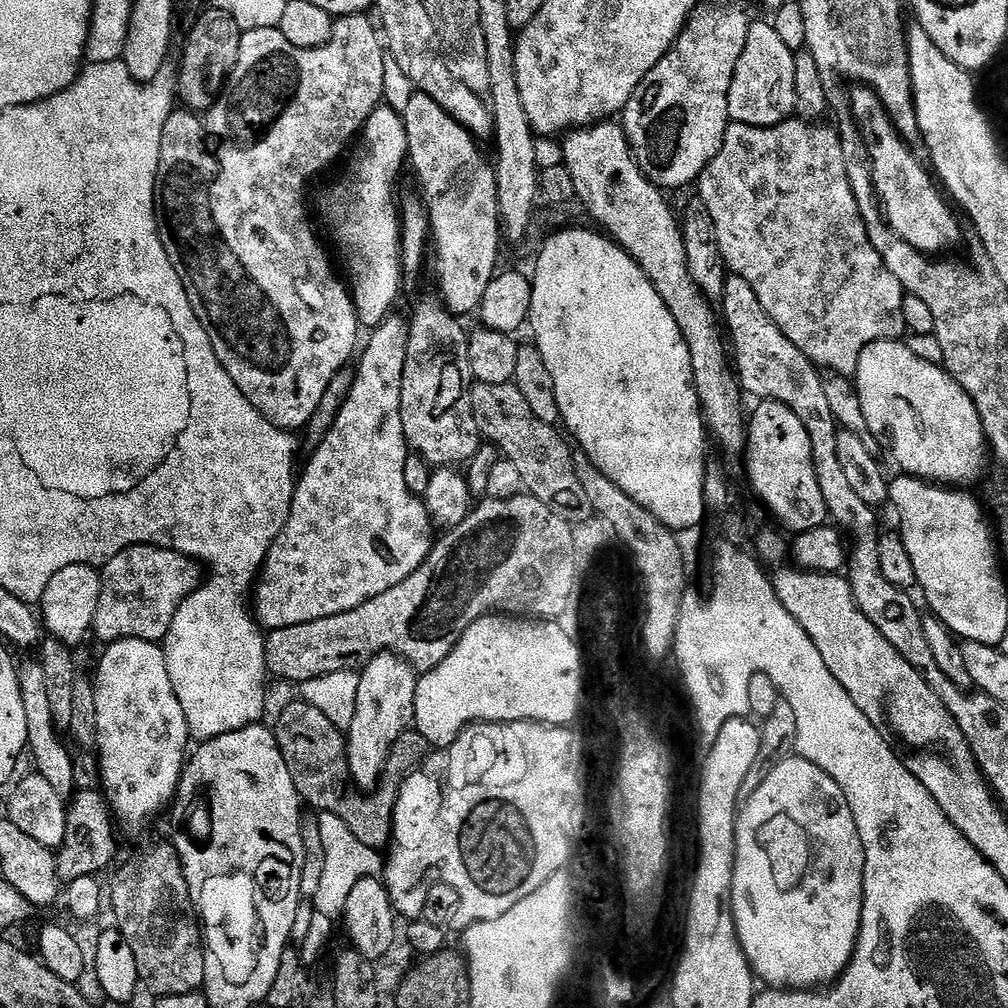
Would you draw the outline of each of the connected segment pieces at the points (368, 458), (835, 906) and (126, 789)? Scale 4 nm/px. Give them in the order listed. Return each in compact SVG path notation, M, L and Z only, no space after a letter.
M389 318L371 333L368 340L368 349L359 357L360 373L354 376L351 391L345 400L340 413L336 415L336 421L323 440L319 441L316 453L308 464L308 469L303 469L296 486L296 497L292 499L292 513L278 538L273 542L268 552L268 559L264 561L262 575L254 589L254 615L265 629L275 630L289 628L290 626L302 626L306 622L318 622L322 618L337 616L343 612L354 610L362 606L367 600L378 598L378 594L386 594L391 588L400 588L404 583L423 566L432 552L432 530L434 523L428 507L421 497L413 496L406 484L406 462L410 455L408 439L402 430L402 374L404 363L408 357L408 327L397 318Z
M795 754L787 757L781 764L774 764L770 774L754 790L752 796L743 801L742 811L736 821L736 865L732 879L732 917L736 919L736 929L740 935L740 945L752 971L761 981L765 980L772 990L820 990L840 979L852 956L856 953L856 944L860 941L860 923L864 910L864 871L866 870L866 854L862 846L862 838L858 834L858 826L854 822L854 814L850 810L850 802L846 802L846 794L814 762L803 760Z
M119 640L107 645L103 651L104 657L94 675L98 702L95 747L100 748L98 772L100 768L100 776L104 779L102 792L121 825L124 823L132 828L144 828L171 800L177 799L180 777L190 752L186 714L182 714L182 702L178 702L178 694L174 694L170 670L166 670L164 649L159 643L151 640Z

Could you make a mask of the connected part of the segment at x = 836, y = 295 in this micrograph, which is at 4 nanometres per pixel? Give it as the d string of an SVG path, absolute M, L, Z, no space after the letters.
M799 118L769 128L729 123L718 154L700 175L698 199L710 210L727 271L750 282L750 290L758 294L758 302L774 326L817 368L852 378L866 346L905 335L902 310L906 293L870 242L868 224L858 210L854 190L850 190L850 178L846 178L839 131L822 125Z

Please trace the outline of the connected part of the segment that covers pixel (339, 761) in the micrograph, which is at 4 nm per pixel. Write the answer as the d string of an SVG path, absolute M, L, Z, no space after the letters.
M297 700L286 710L284 718L274 726L276 741L279 749L282 750L283 760L287 768L295 777L295 788L299 792L301 801L308 807L312 806L313 811L330 814L342 819L347 824L349 830L356 836L362 844L377 851L383 851L392 840L392 819L395 816L397 798L400 796L401 786L404 785L406 778L413 775L417 768L424 764L430 754L430 745L428 740L414 728L404 732L402 738L396 743L396 747L391 752L391 758L387 760L384 767L384 773L381 776L380 783L373 791L373 794L365 794L358 790L353 790L350 785L351 776L348 766L348 747L347 739L341 729L338 729L326 714L319 711L303 700Z

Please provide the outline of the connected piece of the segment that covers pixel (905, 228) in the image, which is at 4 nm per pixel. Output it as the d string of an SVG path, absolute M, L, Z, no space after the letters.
M863 86L853 89L850 111L860 130L868 163L872 166L872 181L883 219L891 228L892 234L902 238L902 242L906 242L914 250L925 254L951 253L948 251L960 240L960 224L952 214L953 207L930 175L929 169L925 165L924 169L915 154L908 149L911 148L909 141L894 126L878 94Z

